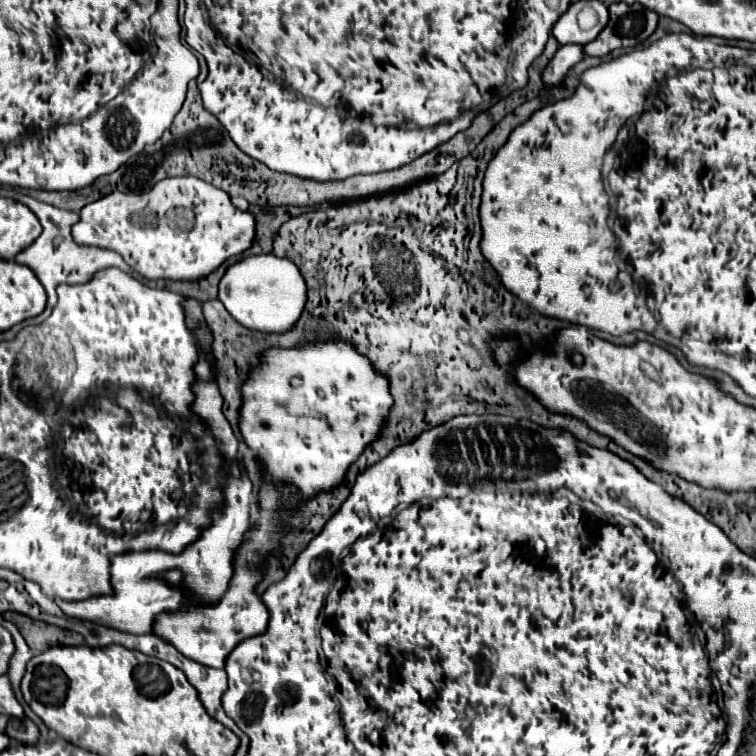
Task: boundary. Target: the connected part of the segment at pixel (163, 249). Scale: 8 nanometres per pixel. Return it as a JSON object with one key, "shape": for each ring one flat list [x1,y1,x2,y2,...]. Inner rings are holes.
{"shape":[[172,177,162,179,162,183,156,183,148,193,110,193,80,211,80,221,72,227,72,237,78,245,90,245,100,249,116,251,124,257,124,261,142,277,146,279,200,279,208,273,212,273,218,265,222,265,228,257,234,257,242,251,246,251,256,233,254,217,248,211,240,211,232,205,230,197,194,177]]}

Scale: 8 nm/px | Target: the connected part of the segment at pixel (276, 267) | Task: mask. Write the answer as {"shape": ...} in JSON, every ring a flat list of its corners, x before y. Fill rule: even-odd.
{"shape":[[272,253,256,255,228,267,220,279,218,299,240,325,262,333,282,333,294,327,304,311,306,283,292,261,280,259]]}

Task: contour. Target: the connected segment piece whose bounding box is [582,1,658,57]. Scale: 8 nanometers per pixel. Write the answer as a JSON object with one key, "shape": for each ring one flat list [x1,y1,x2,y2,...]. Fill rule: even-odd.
{"shape":[[612,3,608,13,608,25,592,43,582,47,586,57,604,57,622,47,636,47,654,33,658,23,658,15,654,15,654,11,646,11,640,3]]}

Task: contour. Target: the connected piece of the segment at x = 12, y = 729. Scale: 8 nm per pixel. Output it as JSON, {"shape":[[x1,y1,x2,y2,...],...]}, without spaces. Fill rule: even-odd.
{"shape":[[12,717,12,719,8,721,6,733,8,733,12,739,16,739,18,743,24,743,24,745,34,745,34,743,38,741,38,737,40,737,38,727,36,727,28,717,24,717,24,719,14,719,14,717]]}

